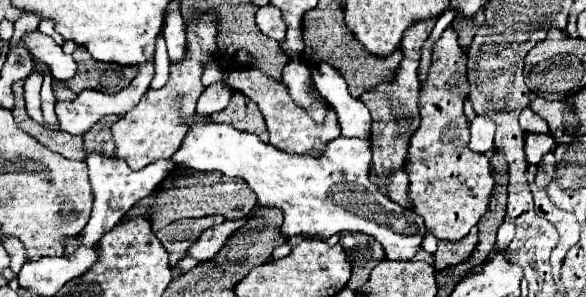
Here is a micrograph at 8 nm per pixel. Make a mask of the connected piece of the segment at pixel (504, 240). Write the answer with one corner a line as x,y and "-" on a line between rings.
505,220
505,222
501,224
501,228
499,228
499,234
497,234
497,250
499,250
501,254
507,252
509,242
513,240
513,236
515,236
515,224
513,224
511,220

